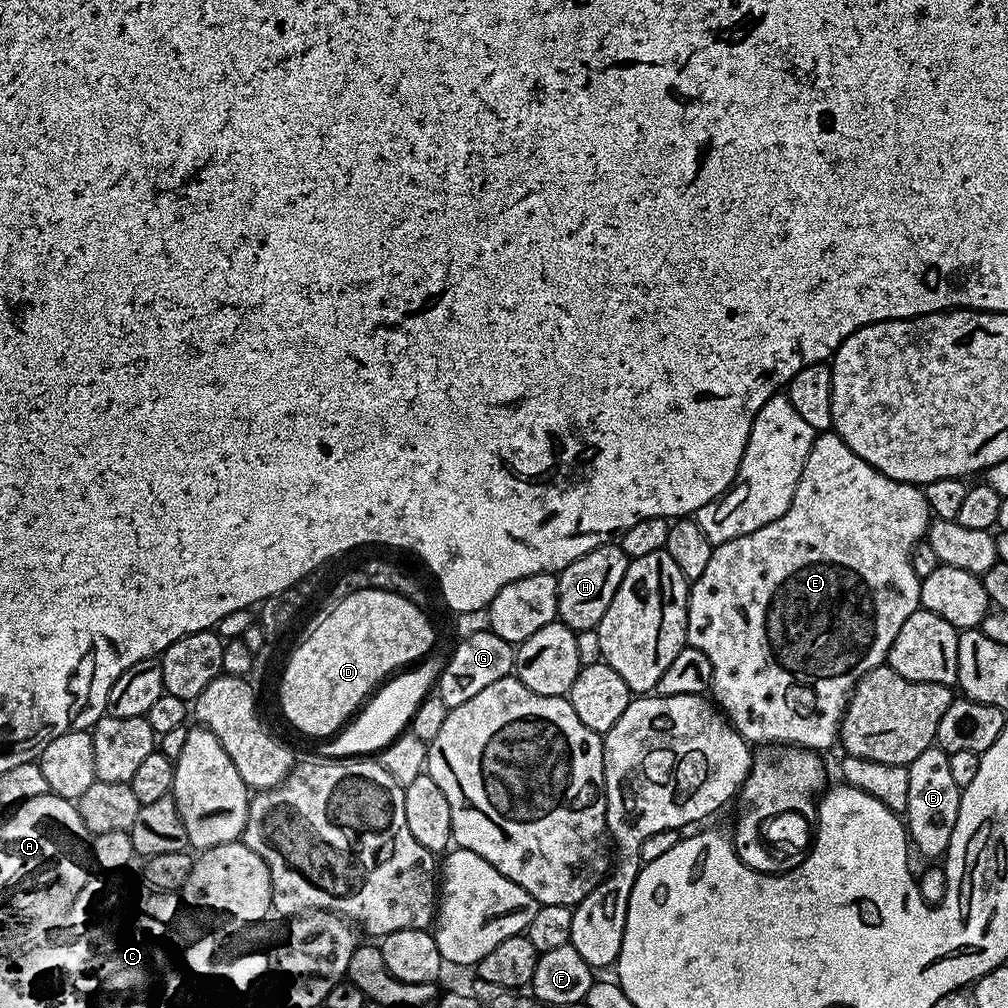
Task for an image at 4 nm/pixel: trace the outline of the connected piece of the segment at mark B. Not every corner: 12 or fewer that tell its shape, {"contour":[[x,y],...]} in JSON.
{"contour":[[933,746],[906,767],[911,847],[943,857],[962,791]]}

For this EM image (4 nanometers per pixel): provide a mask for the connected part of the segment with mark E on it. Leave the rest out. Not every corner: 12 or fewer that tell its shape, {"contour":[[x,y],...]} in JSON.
{"contour":[[835,431],[713,547],[686,644],[749,745],[837,743],[928,503]]}

